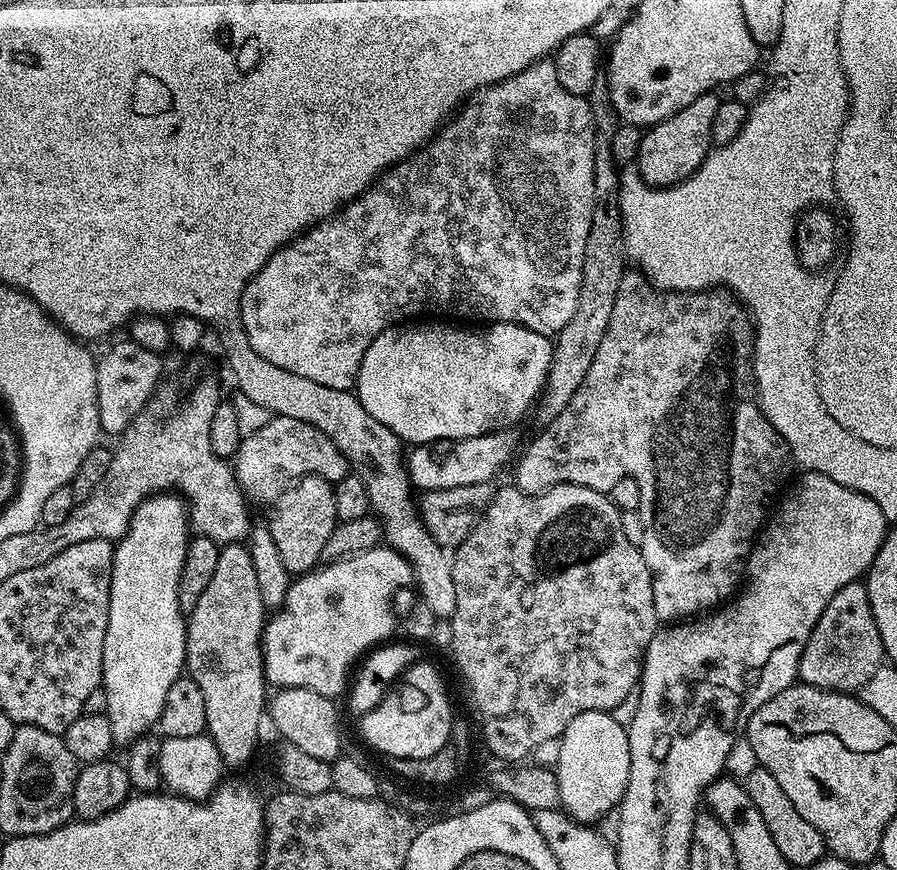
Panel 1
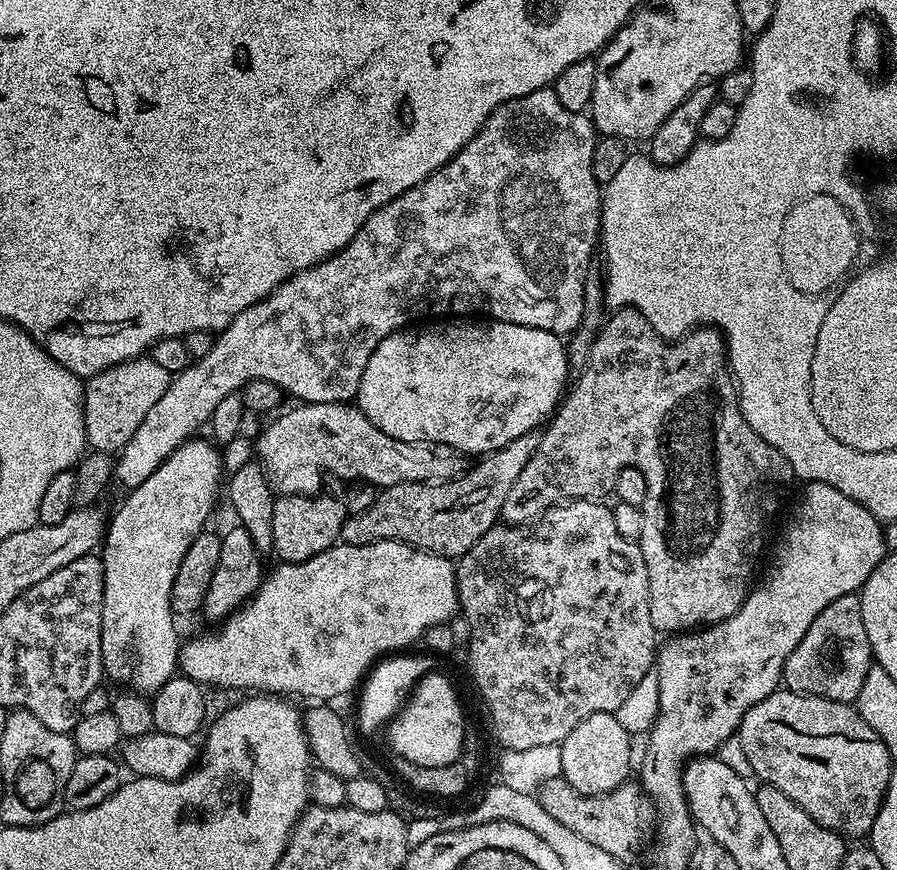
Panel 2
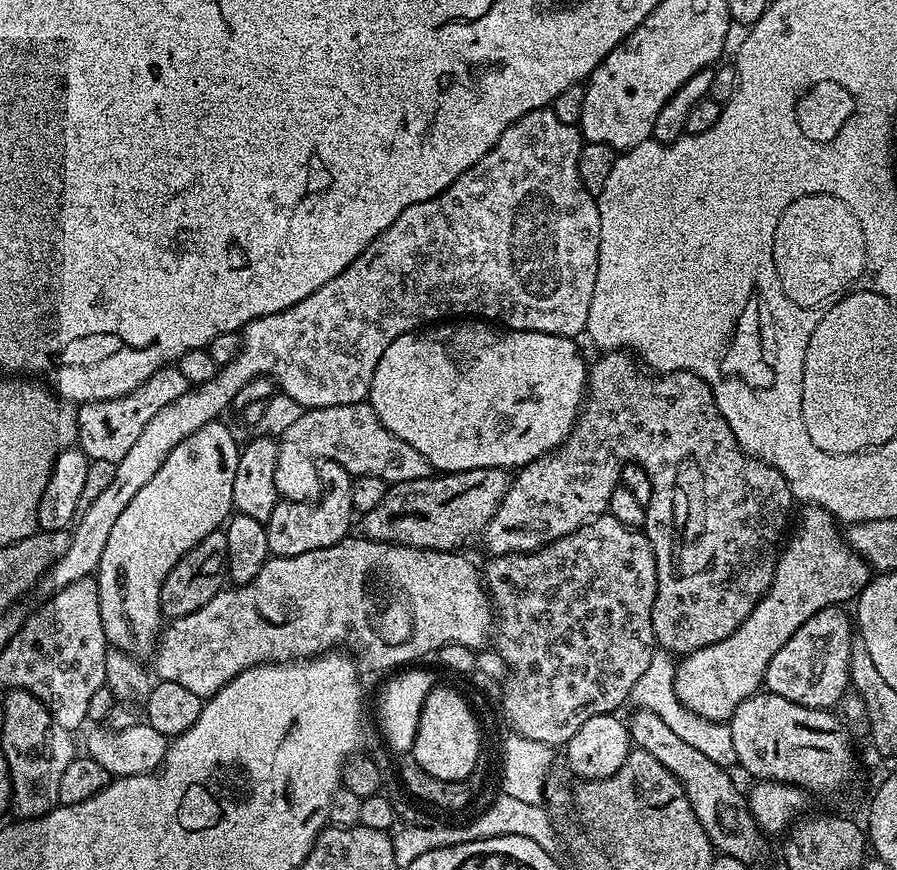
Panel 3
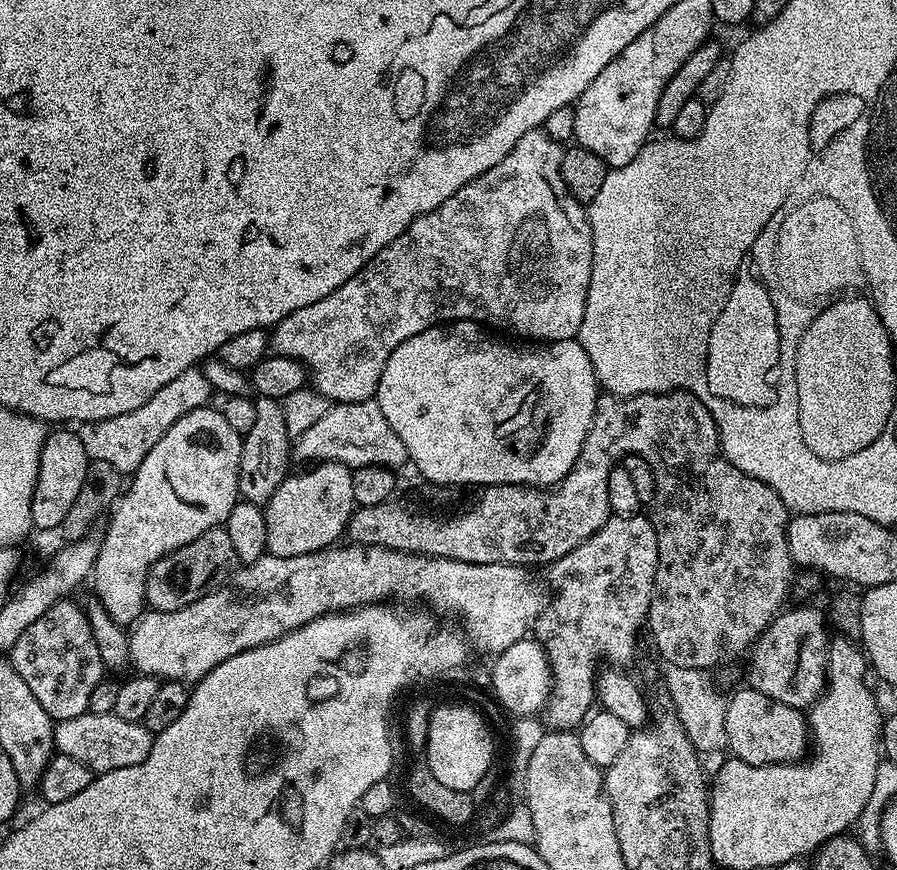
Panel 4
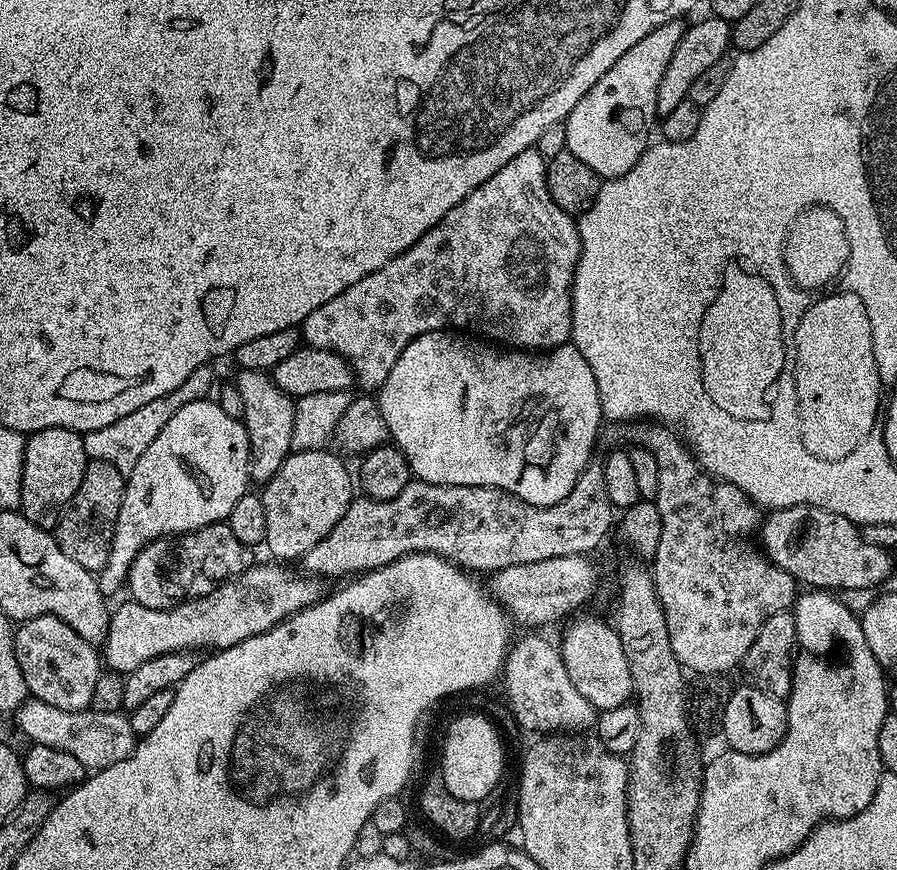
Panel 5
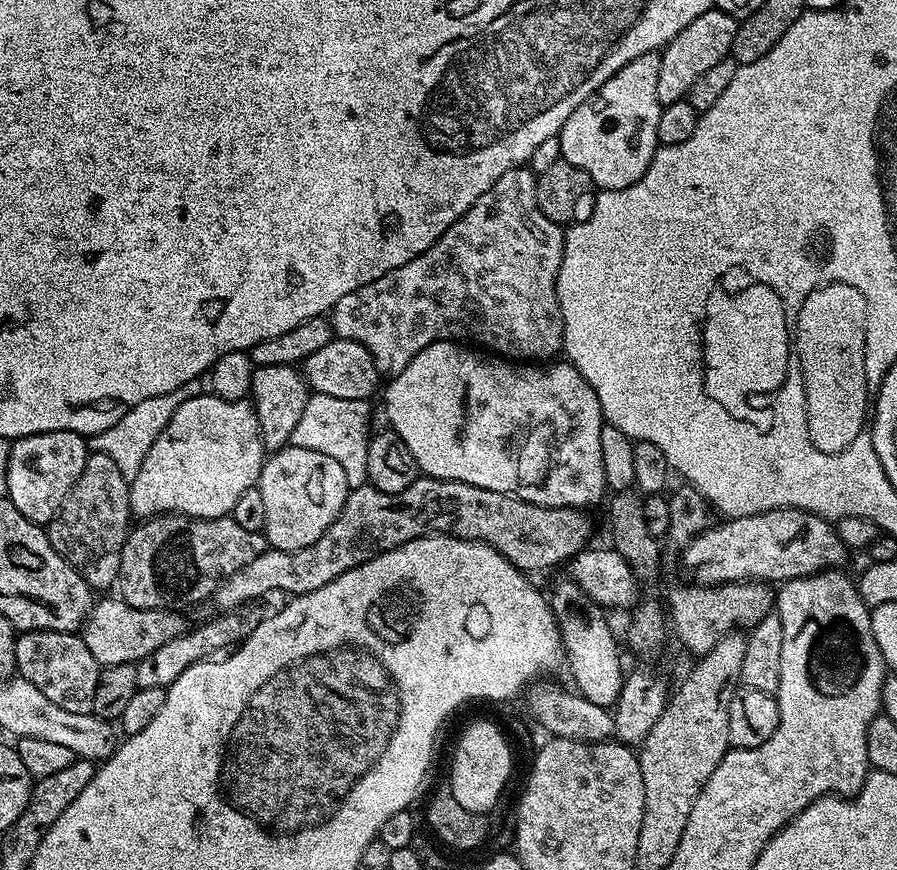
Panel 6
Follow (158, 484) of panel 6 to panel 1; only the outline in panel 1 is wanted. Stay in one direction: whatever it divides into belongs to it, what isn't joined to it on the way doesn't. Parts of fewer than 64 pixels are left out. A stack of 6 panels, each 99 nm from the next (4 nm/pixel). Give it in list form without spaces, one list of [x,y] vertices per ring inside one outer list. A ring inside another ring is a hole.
[[[157,494],[132,511],[128,532],[115,545],[102,687],[117,745],[127,746],[159,725],[166,693],[185,671],[186,616],[178,606],[178,578],[189,539],[187,504],[179,495]]]

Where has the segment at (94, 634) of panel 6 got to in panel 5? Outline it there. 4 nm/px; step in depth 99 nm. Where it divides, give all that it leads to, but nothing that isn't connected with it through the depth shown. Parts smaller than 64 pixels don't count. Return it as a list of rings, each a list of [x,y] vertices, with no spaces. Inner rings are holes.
[[[280,562],[272,564],[253,563],[252,567],[239,574],[224,584],[219,584],[215,590],[197,600],[187,600],[173,608],[154,610],[135,602],[127,602],[120,609],[113,611],[110,615],[110,626],[108,637],[102,645],[102,660],[113,672],[127,674],[138,670],[142,662],[150,662],[150,658],[158,658],[160,654],[171,652],[191,652],[201,650],[200,648],[212,648],[208,650],[219,650],[229,648],[246,638],[254,638],[266,630],[270,630],[275,624],[280,624],[293,616],[295,612],[301,612],[303,608],[309,608],[311,604],[317,604],[322,598],[320,592],[321,581],[315,576],[291,572],[291,567]]]

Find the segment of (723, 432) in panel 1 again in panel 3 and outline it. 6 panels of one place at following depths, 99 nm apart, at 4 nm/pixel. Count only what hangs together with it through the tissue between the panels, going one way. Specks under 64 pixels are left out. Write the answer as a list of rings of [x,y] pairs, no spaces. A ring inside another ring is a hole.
[[[624,350],[604,352],[593,364],[591,361],[588,368],[584,403],[580,415],[576,417],[572,433],[551,454],[530,462],[512,476],[512,485],[506,490],[506,498],[502,498],[494,518],[490,518],[490,522],[484,527],[482,541],[484,540],[484,544],[489,548],[489,553],[492,556],[505,556],[511,552],[536,552],[545,544],[554,542],[580,528],[581,524],[595,520],[597,516],[605,515],[608,511],[610,494],[620,484],[620,468],[629,462],[642,465],[646,474],[650,474],[650,482],[652,483],[650,502],[644,513],[643,531],[650,542],[656,563],[656,597],[652,607],[652,625],[654,626],[656,643],[663,651],[673,654],[687,654],[694,650],[702,650],[706,646],[714,646],[714,642],[722,642],[726,638],[730,638],[730,634],[734,634],[734,630],[738,630],[738,626],[742,626],[742,622],[746,622],[746,618],[752,613],[756,603],[764,597],[766,590],[772,585],[772,579],[776,573],[778,545],[781,543],[780,535],[783,534],[784,527],[788,524],[788,515],[792,512],[794,501],[786,478],[782,478],[782,474],[774,465],[768,464],[764,460],[756,460],[753,456],[747,456],[738,446],[726,418],[718,410],[712,388],[701,376],[694,372],[685,371],[663,374],[649,374],[647,371],[644,371],[645,373],[636,372],[635,363],[637,364],[637,361]]]

